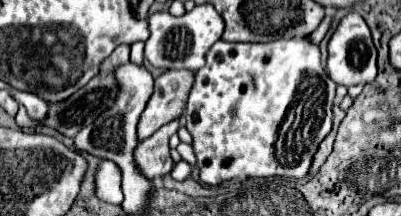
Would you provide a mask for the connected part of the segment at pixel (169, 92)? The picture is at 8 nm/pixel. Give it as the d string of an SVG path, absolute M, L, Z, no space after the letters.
M165 71L155 79L155 93L151 95L139 119L139 141L147 139L159 127L183 115L193 77L195 75L191 71Z

